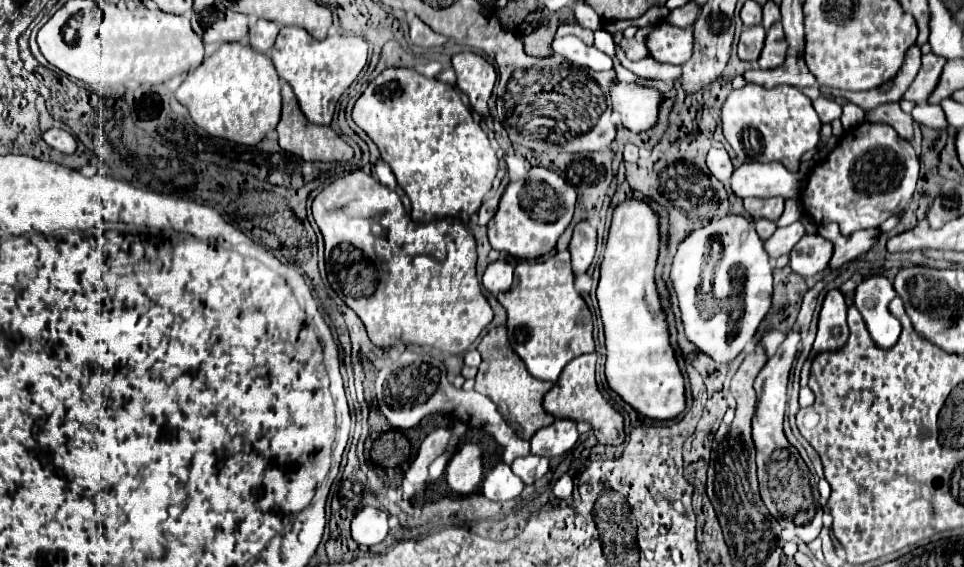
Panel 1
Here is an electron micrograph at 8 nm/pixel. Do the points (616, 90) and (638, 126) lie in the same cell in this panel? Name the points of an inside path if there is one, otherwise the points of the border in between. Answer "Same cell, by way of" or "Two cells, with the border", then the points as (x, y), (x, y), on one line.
Same cell, by way of (631, 108)

